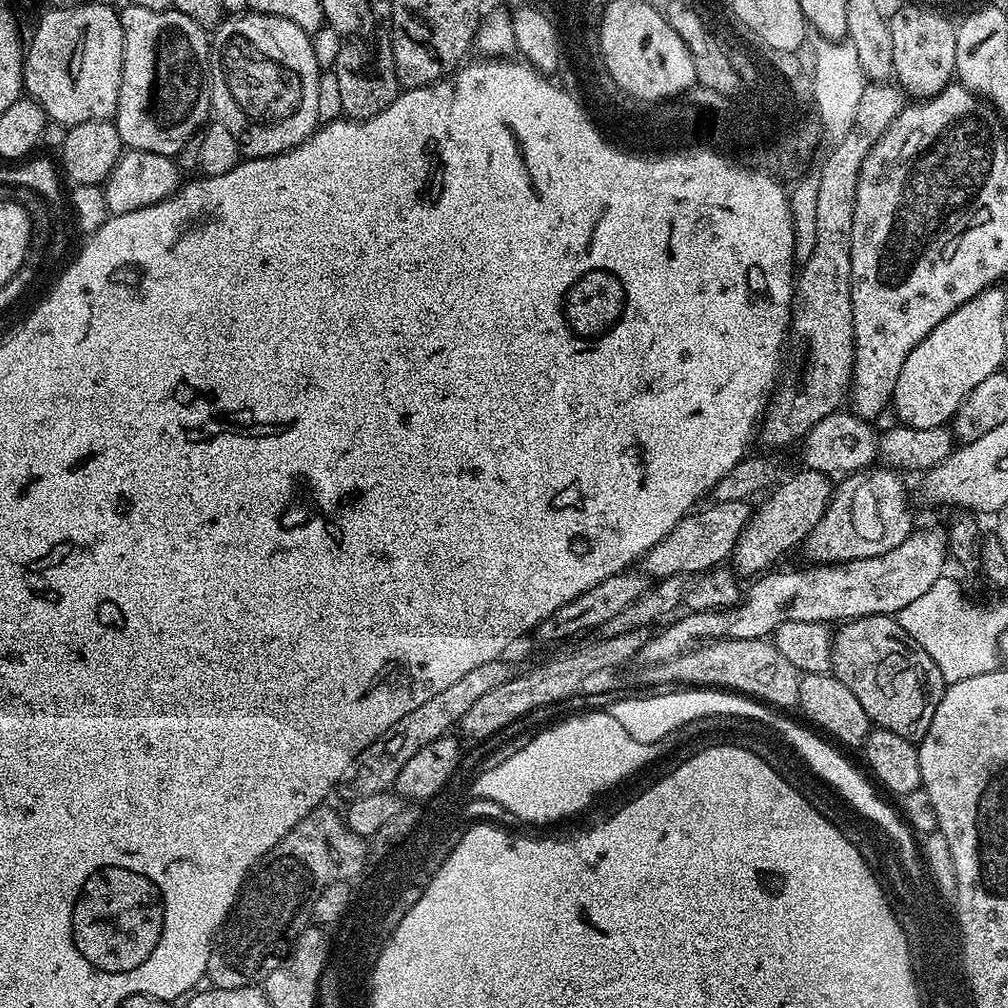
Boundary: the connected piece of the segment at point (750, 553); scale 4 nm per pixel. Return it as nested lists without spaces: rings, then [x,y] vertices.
[[[804,468],[799,471],[789,480],[781,479],[759,501],[760,509],[757,512],[755,509],[749,515],[748,525],[742,530],[736,549],[732,551],[730,557],[731,567],[741,577],[752,578],[757,574],[763,574],[775,565],[772,563],[779,556],[786,555],[791,548],[799,549],[810,530],[826,514],[826,506],[832,501],[833,481],[825,472],[819,472],[813,468]]]

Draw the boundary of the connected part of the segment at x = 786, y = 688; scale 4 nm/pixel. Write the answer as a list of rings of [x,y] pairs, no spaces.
[[[768,638],[713,640],[707,646],[697,646],[669,660],[666,671],[676,686],[711,686],[713,689],[731,690],[780,710],[795,709],[800,702],[801,673],[786,662],[784,655],[778,654],[775,643]]]

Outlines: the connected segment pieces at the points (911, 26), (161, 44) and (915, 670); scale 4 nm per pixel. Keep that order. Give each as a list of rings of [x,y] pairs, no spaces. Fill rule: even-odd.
[[[918,2],[904,4],[901,8],[894,9],[892,14],[890,12],[890,15],[887,17],[889,32],[895,33],[895,39],[893,40],[895,81],[909,97],[915,98],[917,101],[929,100],[931,96],[936,96],[947,84],[953,83],[956,76],[957,25],[955,23],[951,24],[948,20],[949,17],[944,12],[937,17],[921,12]]]
[[[128,2],[119,13],[124,57],[114,123],[121,145],[128,150],[137,148],[175,157],[185,142],[205,127],[210,116],[209,33],[175,10],[142,10],[142,6]]]
[[[860,616],[839,625],[832,638],[831,675],[838,677],[862,702],[862,710],[866,710],[869,721],[875,727],[885,728],[898,738],[906,738],[913,742],[924,739],[926,730],[930,730],[930,722],[934,718],[934,710],[938,702],[942,702],[942,694],[946,687],[942,671],[931,660],[930,654],[911,640],[910,635],[902,630],[902,626],[892,616]]]

